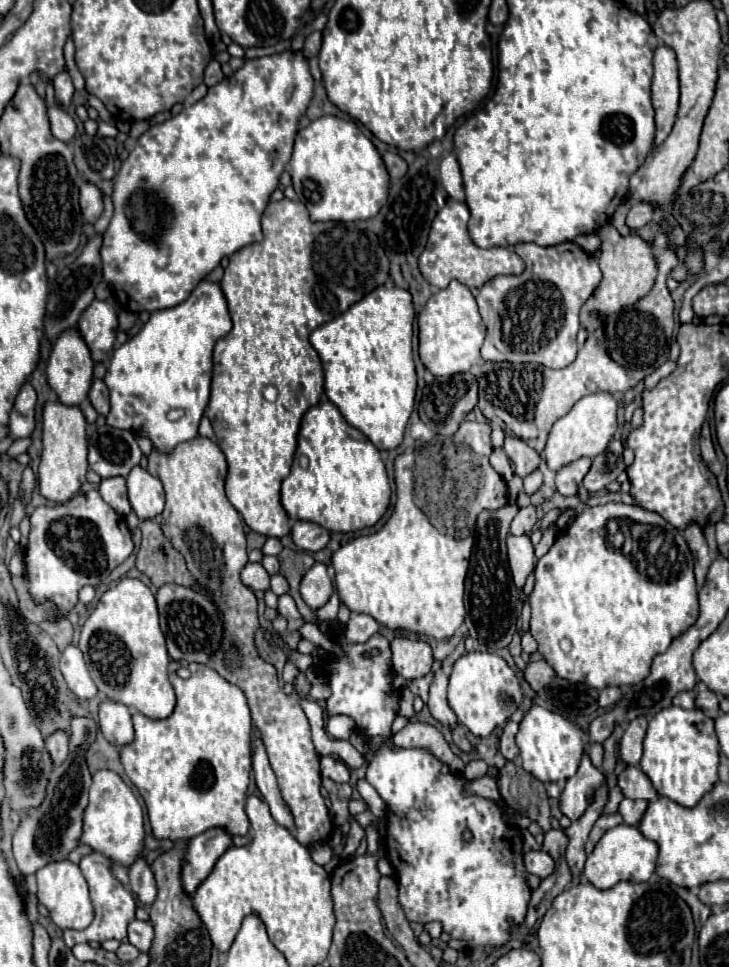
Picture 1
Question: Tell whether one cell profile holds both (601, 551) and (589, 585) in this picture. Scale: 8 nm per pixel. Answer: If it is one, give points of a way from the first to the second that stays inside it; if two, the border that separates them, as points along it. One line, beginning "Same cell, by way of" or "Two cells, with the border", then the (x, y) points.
Same cell, by way of (597, 577)

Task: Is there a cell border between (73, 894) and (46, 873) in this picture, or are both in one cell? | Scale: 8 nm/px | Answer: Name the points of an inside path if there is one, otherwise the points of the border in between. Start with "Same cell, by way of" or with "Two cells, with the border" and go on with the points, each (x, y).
Same cell, by way of (54, 885)

